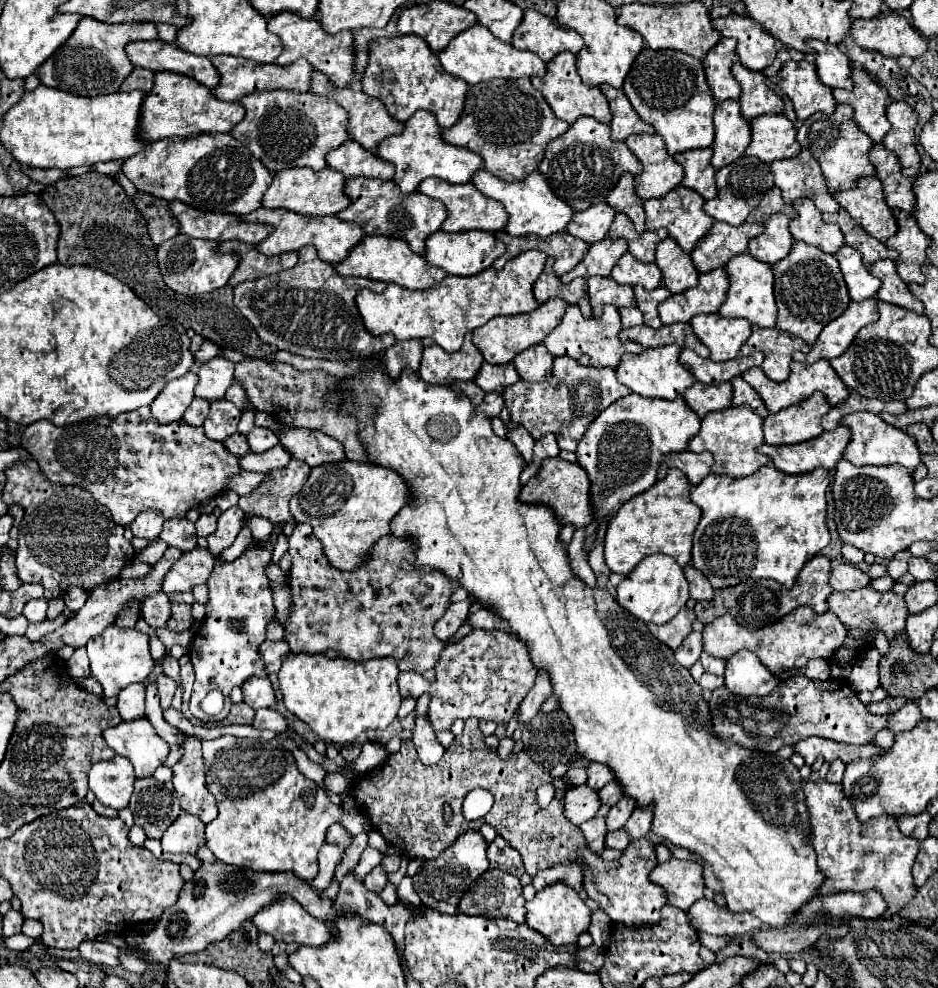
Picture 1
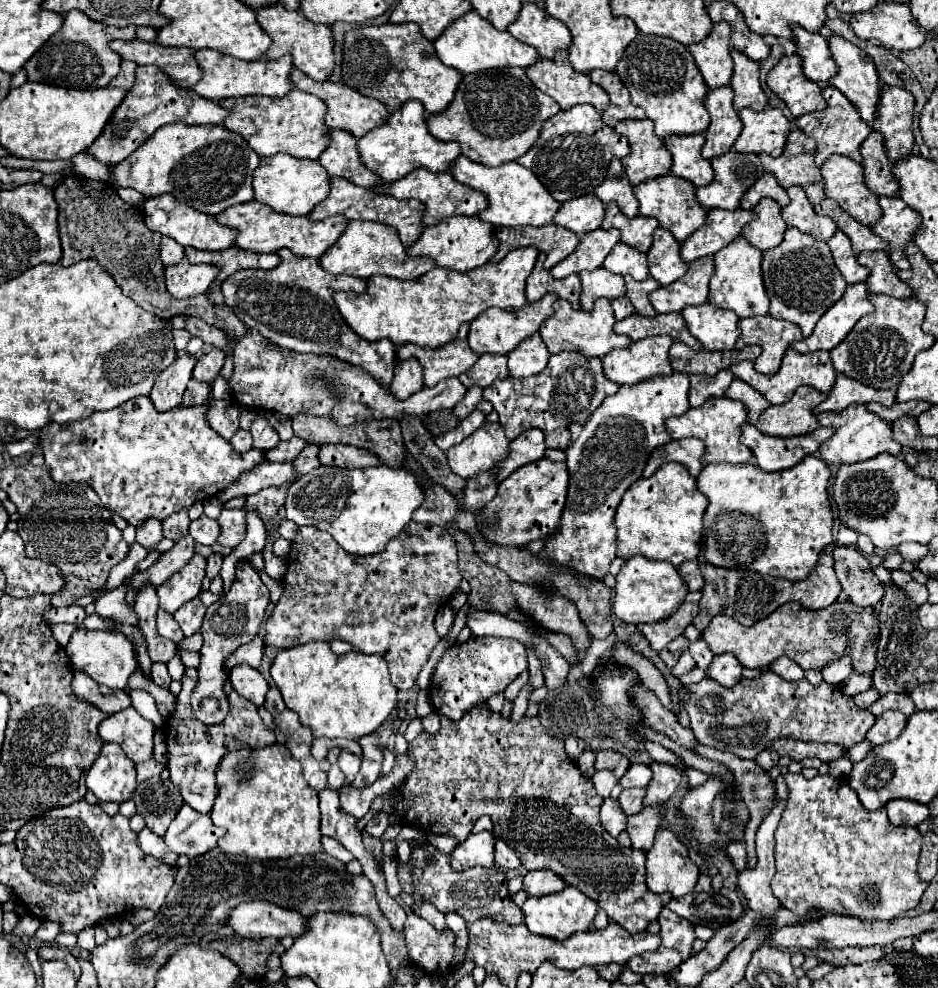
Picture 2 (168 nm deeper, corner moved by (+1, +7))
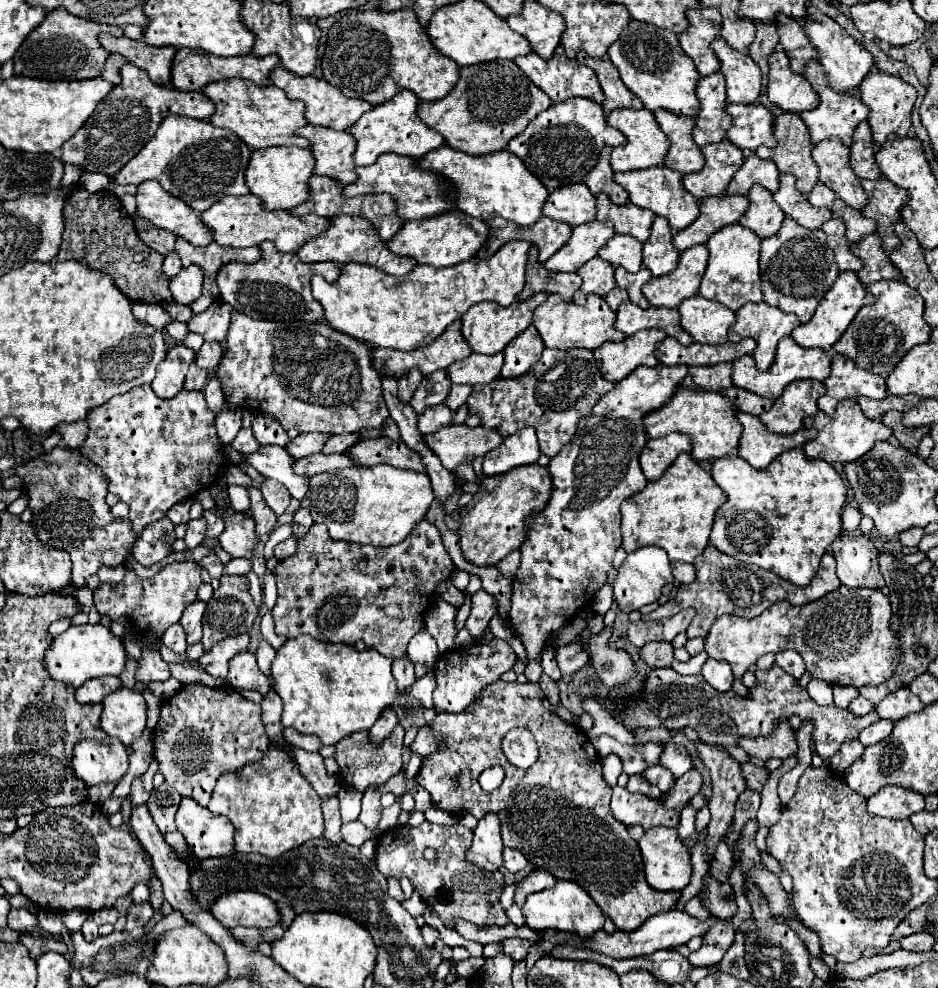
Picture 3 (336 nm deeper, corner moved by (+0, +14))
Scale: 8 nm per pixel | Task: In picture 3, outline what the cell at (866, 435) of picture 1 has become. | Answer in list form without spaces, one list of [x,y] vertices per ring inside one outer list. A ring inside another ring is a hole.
[[[855,400],[839,402],[831,416],[825,414],[825,412],[817,412],[815,416],[805,420],[805,428],[817,428],[817,432],[819,432],[815,440],[811,440],[809,444],[803,446],[805,454],[811,456],[811,458],[821,458],[829,464],[833,464],[833,462],[841,462],[841,464],[853,462],[857,458],[861,458],[863,454],[867,454],[877,442],[889,440],[889,436],[893,434],[893,430],[887,428],[883,422],[863,416],[863,410],[859,408],[859,404]]]

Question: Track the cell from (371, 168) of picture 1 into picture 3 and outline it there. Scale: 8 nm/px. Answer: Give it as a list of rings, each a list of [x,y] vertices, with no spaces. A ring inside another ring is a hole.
[[[307,124],[299,128],[299,136],[311,140],[311,152],[315,156],[315,174],[331,176],[339,180],[343,186],[353,184],[357,180],[355,172],[355,138],[351,138],[349,130],[331,130],[315,124]]]

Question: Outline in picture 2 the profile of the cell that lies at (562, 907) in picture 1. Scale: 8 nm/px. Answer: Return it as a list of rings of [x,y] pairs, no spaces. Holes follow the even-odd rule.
[[[564,887],[562,891],[552,895],[528,897],[522,907],[522,913],[526,917],[524,923],[532,933],[554,937],[554,939],[566,939],[578,931],[588,931],[588,927],[592,925],[598,913],[598,905],[590,901],[590,897],[582,895],[582,891],[578,891],[576,887]]]

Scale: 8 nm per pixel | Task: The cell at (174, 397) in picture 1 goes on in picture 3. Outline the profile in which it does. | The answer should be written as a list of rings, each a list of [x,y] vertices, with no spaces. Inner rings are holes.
[[[183,344],[173,346],[167,352],[163,364],[159,364],[159,372],[157,372],[155,380],[151,382],[153,392],[159,398],[175,398],[183,390],[187,370],[193,360],[195,360],[195,350],[191,350]]]

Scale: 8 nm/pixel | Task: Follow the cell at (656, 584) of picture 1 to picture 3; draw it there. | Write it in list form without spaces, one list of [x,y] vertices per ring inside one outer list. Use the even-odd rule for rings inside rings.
[[[643,546],[639,550],[631,552],[617,572],[617,578],[613,582],[617,606],[621,612],[627,612],[627,614],[633,610],[639,610],[645,604],[657,602],[663,586],[671,584],[671,582],[673,582],[673,574],[671,574],[667,552],[663,552],[661,548],[655,548],[655,546]]]

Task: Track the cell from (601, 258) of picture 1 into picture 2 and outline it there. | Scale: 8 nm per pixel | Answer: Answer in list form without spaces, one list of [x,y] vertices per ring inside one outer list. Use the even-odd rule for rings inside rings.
[[[598,229],[592,233],[586,233],[580,241],[580,245],[576,247],[576,251],[572,255],[568,255],[568,259],[564,259],[562,263],[558,263],[556,267],[550,269],[552,277],[556,279],[564,279],[572,273],[580,273],[580,271],[592,271],[602,267],[606,255],[612,251],[612,247],[620,241],[620,231],[618,229]]]

